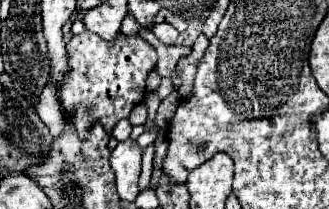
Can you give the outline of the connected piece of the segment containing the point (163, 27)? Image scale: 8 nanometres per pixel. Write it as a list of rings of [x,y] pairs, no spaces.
[[[166,22],[152,26],[152,34],[166,46],[174,46],[176,38],[178,38],[178,30],[172,24],[166,24]]]

